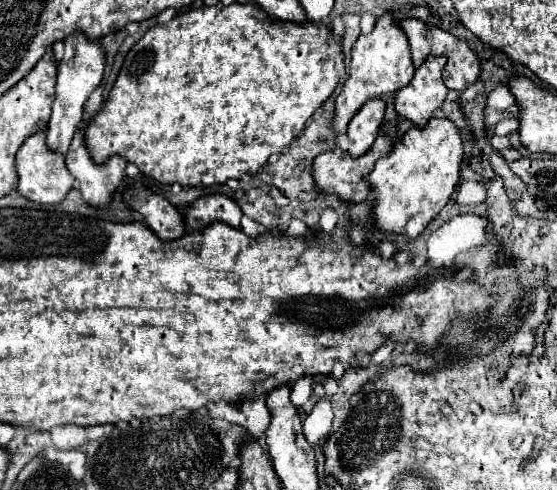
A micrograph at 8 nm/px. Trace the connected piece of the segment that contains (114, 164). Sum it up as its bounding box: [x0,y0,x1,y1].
[66,114,126,206]

